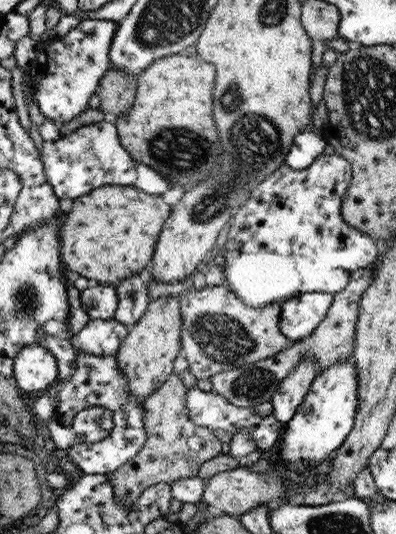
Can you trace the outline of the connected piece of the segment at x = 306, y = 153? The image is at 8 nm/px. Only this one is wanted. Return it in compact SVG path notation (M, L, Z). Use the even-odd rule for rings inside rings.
M312 129L309 132L301 132L295 136L284 162L289 164L293 170L311 166L318 156L323 155L327 144L328 142L325 142L324 134L321 131Z

